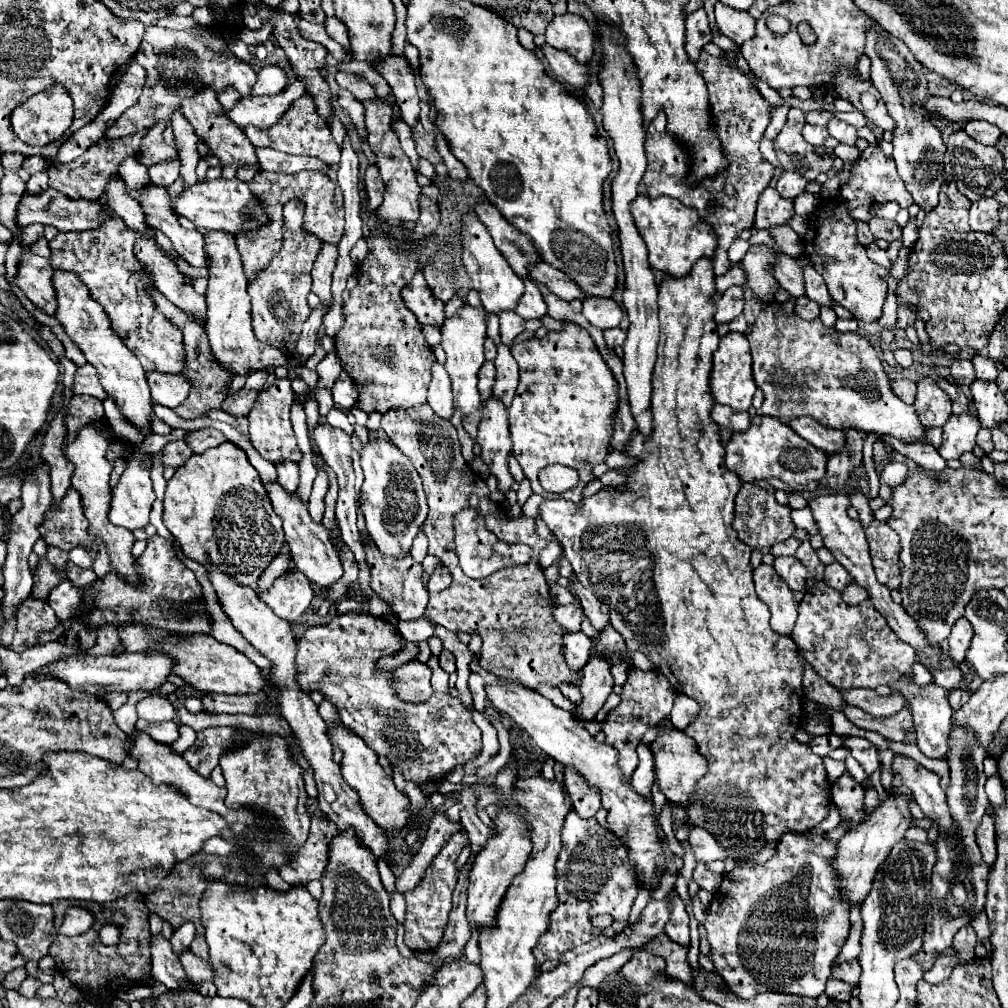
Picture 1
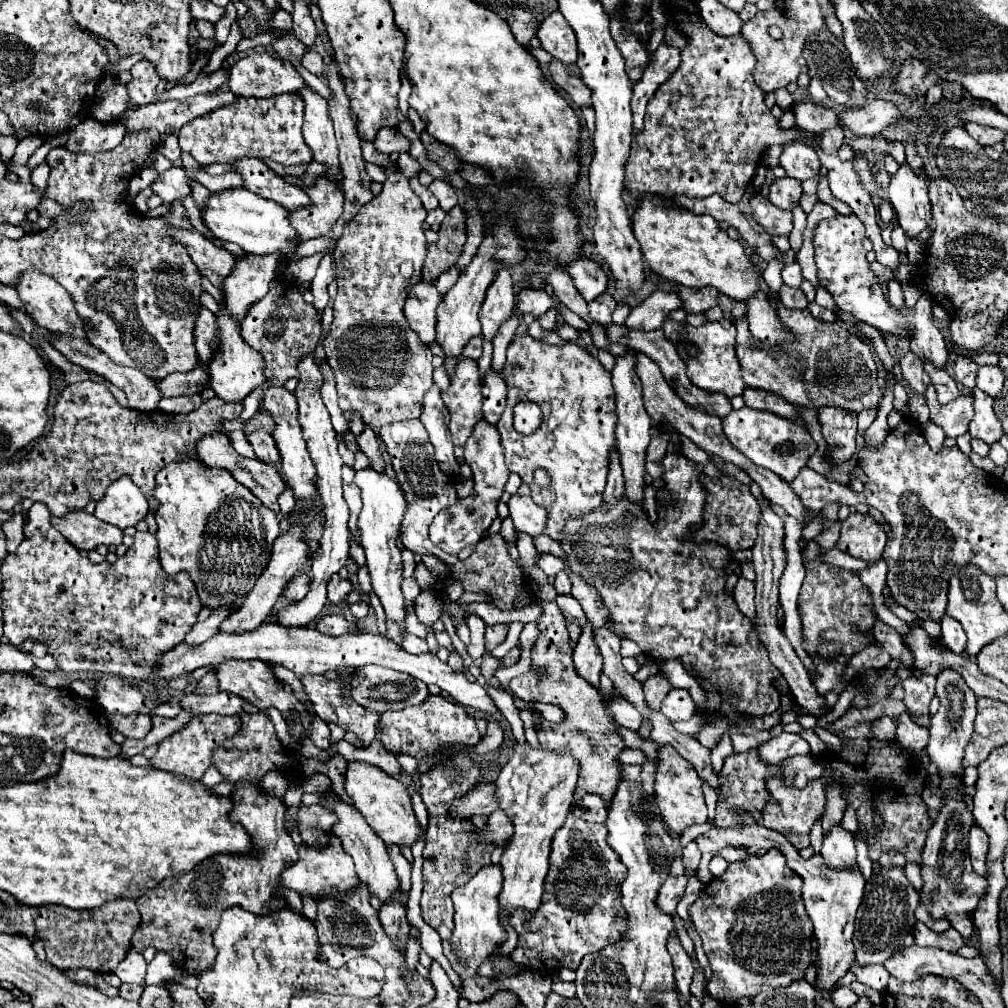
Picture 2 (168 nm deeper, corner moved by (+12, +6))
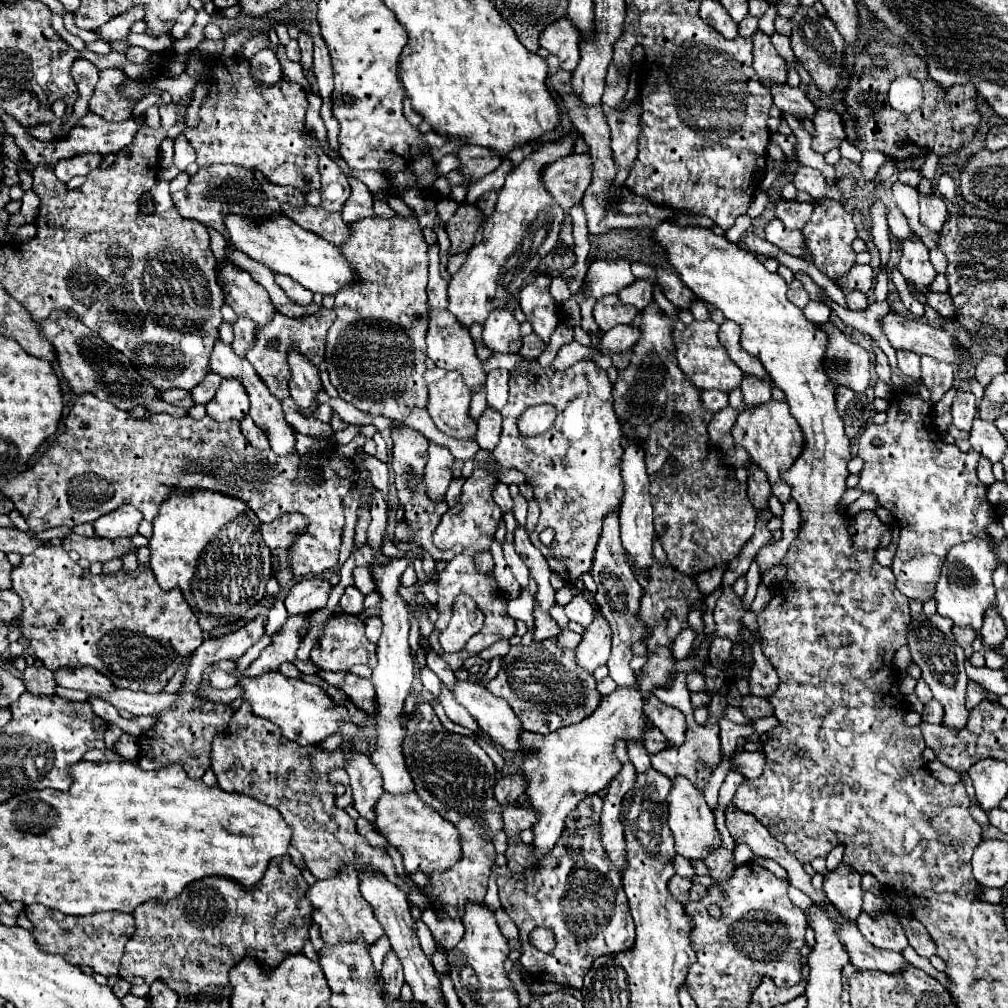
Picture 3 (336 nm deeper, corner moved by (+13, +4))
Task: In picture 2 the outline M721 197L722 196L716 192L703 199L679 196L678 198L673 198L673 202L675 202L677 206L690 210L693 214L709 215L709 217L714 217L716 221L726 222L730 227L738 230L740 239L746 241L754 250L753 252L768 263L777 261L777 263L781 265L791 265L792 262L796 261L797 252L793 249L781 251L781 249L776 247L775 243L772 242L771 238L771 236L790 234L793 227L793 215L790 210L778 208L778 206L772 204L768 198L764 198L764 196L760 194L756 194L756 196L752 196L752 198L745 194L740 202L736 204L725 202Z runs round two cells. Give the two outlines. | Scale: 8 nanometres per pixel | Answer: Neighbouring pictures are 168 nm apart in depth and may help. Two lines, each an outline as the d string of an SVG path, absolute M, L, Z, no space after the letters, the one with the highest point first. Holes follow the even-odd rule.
M716 192L715 194L703 199L692 199L685 196L679 196L678 198L673 198L673 202L675 202L675 205L677 206L690 210L693 214L709 215L709 217L714 217L716 221L726 222L730 227L738 230L740 233L740 239L746 241L754 250L753 252L768 263L777 261L777 263L781 265L791 265L792 262L796 261L797 252L793 249L781 251L781 249L776 247L775 243L772 242L772 238L767 234L766 230L764 230L764 228L756 222L756 219L753 218L751 204L749 203L749 197L747 194L743 195L740 202L736 204L725 202L721 197L722 196Z
M760 194L749 197L752 216L767 234L771 236L789 235L793 227L793 215L790 210L783 210L772 204Z

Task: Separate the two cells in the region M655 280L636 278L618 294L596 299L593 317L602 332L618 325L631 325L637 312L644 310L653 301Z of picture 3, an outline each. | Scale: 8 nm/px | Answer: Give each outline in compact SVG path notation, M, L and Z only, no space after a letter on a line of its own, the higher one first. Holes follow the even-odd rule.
M636 278L631 284L617 294L622 304L632 305L637 311L644 310L653 301L655 280L651 278Z
M611 294L596 299L592 314L601 331L608 332L618 325L631 325L637 312L632 305L622 304L617 294Z

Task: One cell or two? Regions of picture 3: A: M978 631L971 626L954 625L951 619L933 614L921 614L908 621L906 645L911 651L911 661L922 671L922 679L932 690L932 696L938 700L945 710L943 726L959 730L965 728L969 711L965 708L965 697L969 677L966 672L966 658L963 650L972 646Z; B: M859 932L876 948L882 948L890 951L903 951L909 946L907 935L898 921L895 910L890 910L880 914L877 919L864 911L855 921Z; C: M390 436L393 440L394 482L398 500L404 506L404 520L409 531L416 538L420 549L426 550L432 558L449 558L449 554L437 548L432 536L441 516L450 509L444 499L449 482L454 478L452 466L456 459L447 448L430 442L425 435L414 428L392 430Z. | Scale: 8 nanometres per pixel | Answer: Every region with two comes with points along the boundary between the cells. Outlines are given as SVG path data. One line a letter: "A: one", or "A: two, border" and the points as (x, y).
A: two, border (954, 625), (952, 628), (954, 640), (963, 649)
B: one
C: two, border (430, 442), (427, 446), (427, 461), (423, 468), (423, 489), (429, 499), (443, 501)

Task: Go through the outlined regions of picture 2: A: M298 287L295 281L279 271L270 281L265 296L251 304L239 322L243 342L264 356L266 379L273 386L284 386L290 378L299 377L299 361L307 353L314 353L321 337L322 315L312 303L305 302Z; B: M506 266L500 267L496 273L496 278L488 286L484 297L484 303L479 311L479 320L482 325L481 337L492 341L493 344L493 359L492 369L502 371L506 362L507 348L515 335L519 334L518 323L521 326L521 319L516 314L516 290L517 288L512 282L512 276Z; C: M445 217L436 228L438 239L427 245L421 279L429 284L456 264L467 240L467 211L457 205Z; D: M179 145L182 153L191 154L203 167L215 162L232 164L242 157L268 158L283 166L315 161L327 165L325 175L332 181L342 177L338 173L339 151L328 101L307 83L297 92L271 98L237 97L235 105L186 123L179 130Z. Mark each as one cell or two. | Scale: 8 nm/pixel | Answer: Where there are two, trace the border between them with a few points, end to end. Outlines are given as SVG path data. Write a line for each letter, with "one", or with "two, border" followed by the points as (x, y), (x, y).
A: one
B: two, border (515, 313), (513, 312), (497, 328), (492, 341)
C: one
D: two, border (297, 92), (304, 104), (301, 134), (311, 151), (313, 160)

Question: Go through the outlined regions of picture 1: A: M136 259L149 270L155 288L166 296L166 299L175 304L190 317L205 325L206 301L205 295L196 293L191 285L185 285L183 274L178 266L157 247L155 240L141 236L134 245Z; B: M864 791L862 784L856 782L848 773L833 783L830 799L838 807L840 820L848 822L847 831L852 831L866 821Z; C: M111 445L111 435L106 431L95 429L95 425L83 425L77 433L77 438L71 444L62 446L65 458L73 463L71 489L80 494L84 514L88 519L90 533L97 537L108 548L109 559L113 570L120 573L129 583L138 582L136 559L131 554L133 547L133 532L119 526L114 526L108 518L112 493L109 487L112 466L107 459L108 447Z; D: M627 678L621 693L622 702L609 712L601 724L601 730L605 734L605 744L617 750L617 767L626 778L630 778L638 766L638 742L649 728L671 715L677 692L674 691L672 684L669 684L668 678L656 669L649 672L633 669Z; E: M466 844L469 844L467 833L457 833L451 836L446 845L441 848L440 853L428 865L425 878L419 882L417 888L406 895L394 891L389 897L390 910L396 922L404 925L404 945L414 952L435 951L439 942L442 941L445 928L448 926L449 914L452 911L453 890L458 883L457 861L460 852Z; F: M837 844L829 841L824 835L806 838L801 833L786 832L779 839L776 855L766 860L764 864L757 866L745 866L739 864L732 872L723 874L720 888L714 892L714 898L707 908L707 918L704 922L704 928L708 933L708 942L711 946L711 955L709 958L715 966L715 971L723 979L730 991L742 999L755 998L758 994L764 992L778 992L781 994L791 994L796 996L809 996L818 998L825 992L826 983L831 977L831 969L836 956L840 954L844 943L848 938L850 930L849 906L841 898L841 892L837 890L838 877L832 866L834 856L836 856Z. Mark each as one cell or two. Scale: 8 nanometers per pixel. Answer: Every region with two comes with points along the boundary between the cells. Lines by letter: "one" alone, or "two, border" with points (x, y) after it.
A: one
B: one
C: one
D: one
E: two, border (405, 895), (405, 917), (403, 923)
F: one

